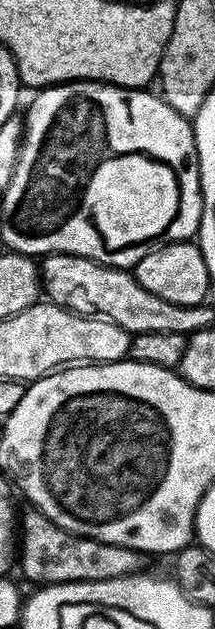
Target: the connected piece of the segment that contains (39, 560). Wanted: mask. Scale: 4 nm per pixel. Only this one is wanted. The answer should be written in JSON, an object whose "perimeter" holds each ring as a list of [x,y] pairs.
{"perimeter":[[[27,507],[21,513],[21,528],[17,533],[17,565],[23,568],[22,576],[28,581],[35,582],[36,586],[64,585],[70,581],[104,581],[105,579],[117,579],[118,577],[132,577],[144,568],[144,554],[136,549],[121,547],[113,543],[98,541],[92,537],[82,537],[76,533],[65,531],[65,527],[57,527],[53,519],[49,519],[37,508]]]}

